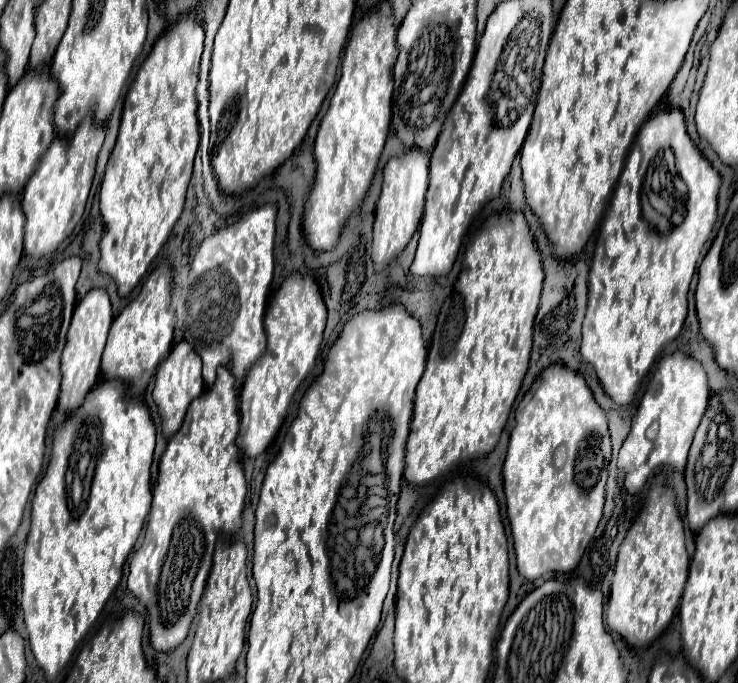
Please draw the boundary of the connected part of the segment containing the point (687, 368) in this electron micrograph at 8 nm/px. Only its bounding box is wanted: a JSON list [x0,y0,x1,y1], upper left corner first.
[617,351,707,495]

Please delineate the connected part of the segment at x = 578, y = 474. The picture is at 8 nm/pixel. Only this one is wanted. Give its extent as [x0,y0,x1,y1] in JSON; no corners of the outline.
[503,363,611,581]

